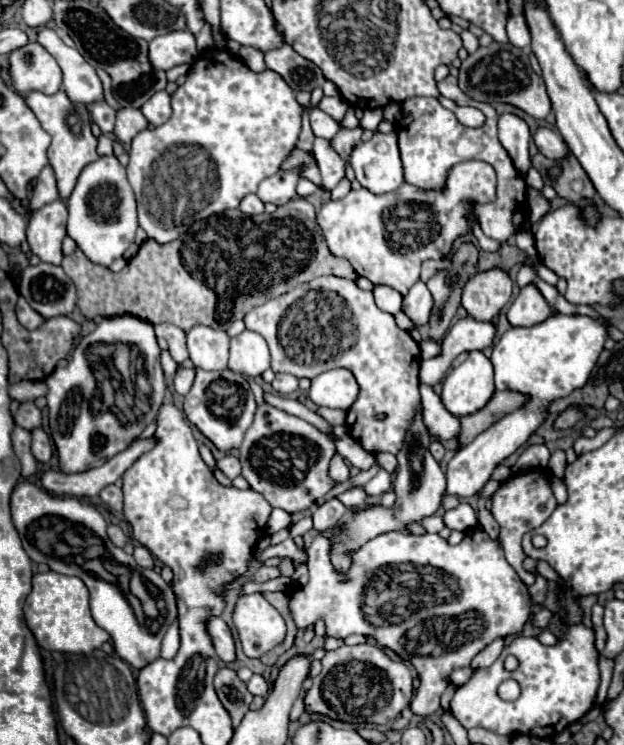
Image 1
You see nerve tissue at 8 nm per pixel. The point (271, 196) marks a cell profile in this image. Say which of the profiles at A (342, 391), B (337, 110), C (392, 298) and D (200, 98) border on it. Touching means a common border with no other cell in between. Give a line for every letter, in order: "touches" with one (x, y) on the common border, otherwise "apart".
A: apart
B: apart
C: apart
D: touches (264, 179)

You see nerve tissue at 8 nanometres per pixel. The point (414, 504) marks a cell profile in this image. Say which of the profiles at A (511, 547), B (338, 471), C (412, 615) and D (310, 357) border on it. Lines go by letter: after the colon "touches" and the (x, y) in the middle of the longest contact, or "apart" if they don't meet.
A: apart
B: apart
C: touches (357, 550)
D: touches (408, 433)

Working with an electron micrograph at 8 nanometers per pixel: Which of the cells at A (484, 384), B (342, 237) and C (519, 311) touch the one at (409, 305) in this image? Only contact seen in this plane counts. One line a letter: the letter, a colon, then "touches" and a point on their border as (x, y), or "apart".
A: apart
B: touches (410, 287)
C: apart

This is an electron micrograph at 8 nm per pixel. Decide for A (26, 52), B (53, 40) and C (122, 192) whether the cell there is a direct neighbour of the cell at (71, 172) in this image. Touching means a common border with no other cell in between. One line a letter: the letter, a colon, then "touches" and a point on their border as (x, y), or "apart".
A: touches (43, 92)
B: touches (73, 100)
C: touches (78, 176)

